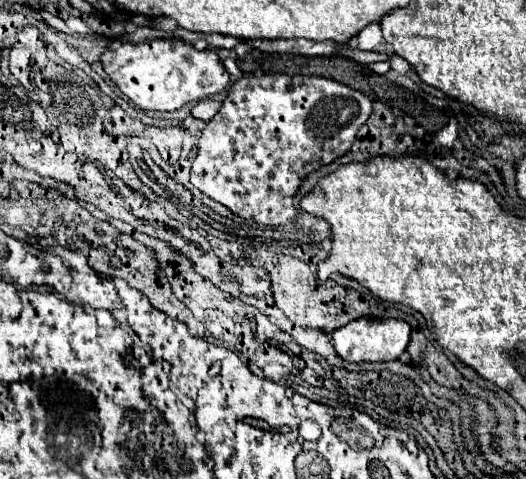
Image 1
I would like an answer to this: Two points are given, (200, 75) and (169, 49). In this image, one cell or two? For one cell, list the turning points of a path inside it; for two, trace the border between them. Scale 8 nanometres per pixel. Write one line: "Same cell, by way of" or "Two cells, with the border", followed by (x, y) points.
Same cell, by way of (180, 65)

